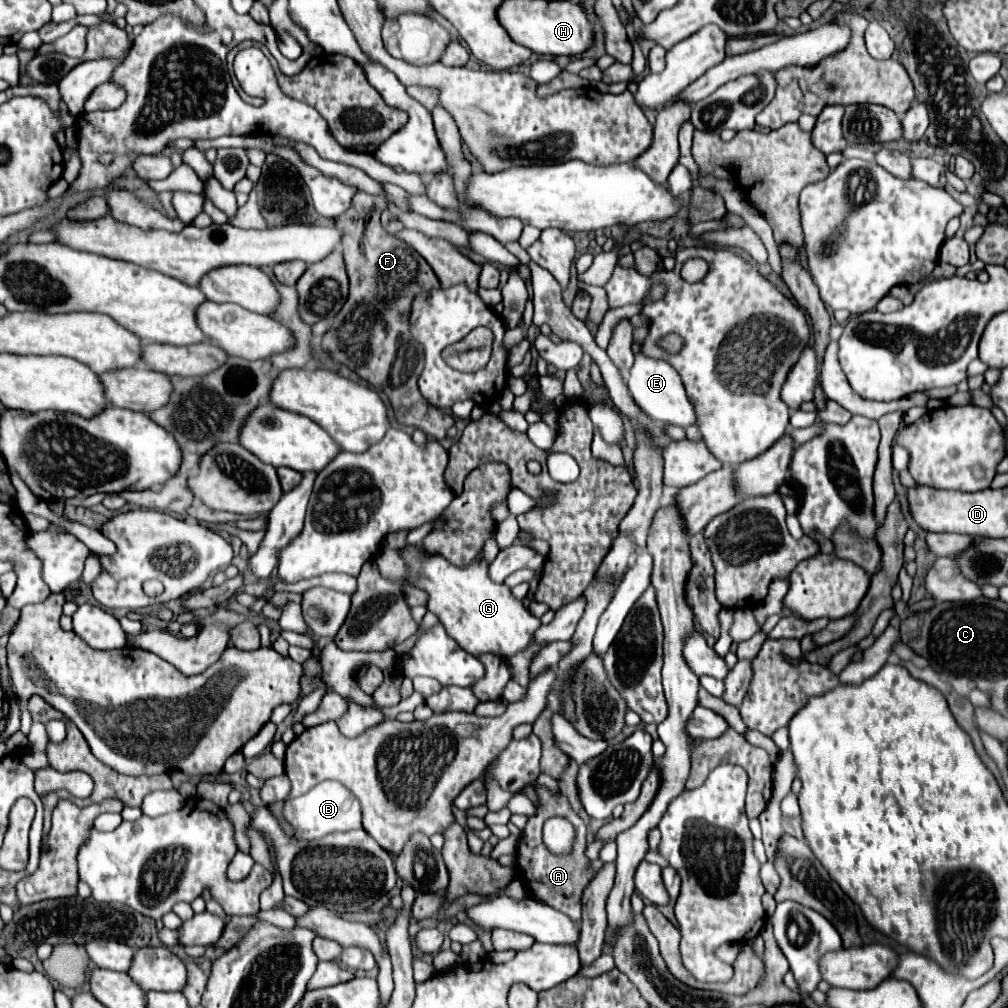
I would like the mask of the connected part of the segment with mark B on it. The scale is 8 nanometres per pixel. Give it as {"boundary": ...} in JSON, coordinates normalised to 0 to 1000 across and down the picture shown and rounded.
{"boundary":[[[320,775],[313,779],[305,789],[285,793],[281,801],[281,813],[289,818],[293,832],[311,834],[326,826],[356,822],[358,820],[358,799],[356,799],[356,793],[336,775]]]}

